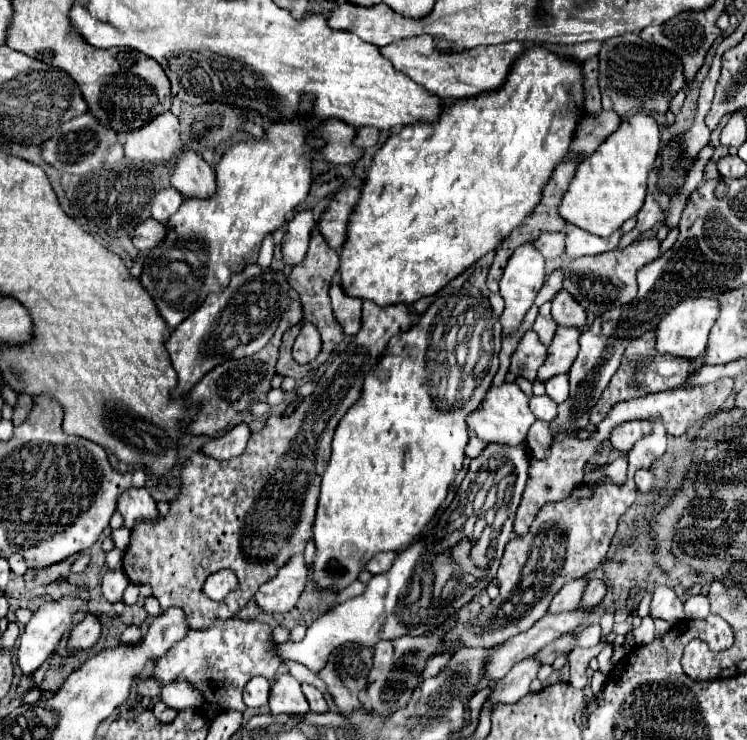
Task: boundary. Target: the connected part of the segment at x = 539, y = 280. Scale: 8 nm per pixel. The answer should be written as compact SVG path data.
M524 244L524 246L516 248L512 258L508 260L508 264L504 268L504 276L500 280L500 294L506 302L504 312L500 316L502 336L514 334L522 326L524 316L530 310L530 306L534 304L534 298L536 298L538 290L542 288L542 284L544 284L544 258L538 254L538 250L534 250L532 244Z

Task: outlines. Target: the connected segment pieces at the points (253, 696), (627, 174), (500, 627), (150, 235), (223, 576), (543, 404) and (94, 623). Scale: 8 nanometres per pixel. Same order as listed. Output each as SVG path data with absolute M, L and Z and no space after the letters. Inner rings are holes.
M254 676L244 686L244 702L248 708L266 706L270 698L270 680L264 676Z
M634 114L624 118L620 130L610 134L604 144L576 168L576 176L562 198L560 216L590 234L612 236L628 218L640 212L648 190L648 174L654 168L660 142L660 128L652 116Z
M652 422L652 434L630 450L628 456L628 476L624 484L598 482L592 486L578 486L572 494L558 502L548 502L536 514L528 534L516 536L508 542L504 556L498 568L500 596L492 600L488 608L482 608L482 614L474 624L458 620L456 626L446 634L444 648L454 644L462 646L484 646L494 648L508 638L530 630L550 608L552 598L564 586L564 582L584 576L598 566L598 562L608 552L608 546L616 534L620 516L636 502L638 488L634 484L634 474L642 468L650 468L652 462L660 460L666 452L666 430L660 422Z
M148 218L144 222L138 224L138 228L134 230L134 236L132 236L132 242L138 250L152 250L156 246L160 246L164 240L166 240L166 234L168 234L168 226L166 224L160 224L158 220L154 218Z
M218 570L208 576L204 584L204 596L212 600L224 600L230 592L238 590L238 578L232 570Z
M532 396L530 398L530 408L536 414L538 420L550 422L556 416L556 402L548 396Z
M88 612L86 618L82 622L78 622L72 632L70 632L70 640L68 640L68 650L82 650L82 648L90 648L98 642L98 638L102 636L102 622L98 614Z

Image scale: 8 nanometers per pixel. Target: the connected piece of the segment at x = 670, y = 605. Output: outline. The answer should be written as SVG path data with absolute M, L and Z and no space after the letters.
M658 586L652 592L652 602L650 602L650 616L652 618L662 618L670 622L672 626L684 620L684 610L682 610L682 600L674 592L674 588L668 586Z

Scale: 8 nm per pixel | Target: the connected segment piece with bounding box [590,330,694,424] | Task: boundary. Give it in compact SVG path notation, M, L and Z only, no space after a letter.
M650 330L648 334L642 334L640 338L632 338L628 342L626 350L624 350L624 358L622 358L620 368L616 370L610 384L602 392L600 400L592 408L590 422L600 424L604 420L604 416L608 414L608 410L620 400L628 400L628 398L634 398L634 396L646 396L646 394L652 394L652 392L662 392L662 390L684 386L688 376L690 376L692 364L694 364L694 360L690 360L690 358L676 358L676 356L670 356L670 354L660 354L656 350L654 330Z

